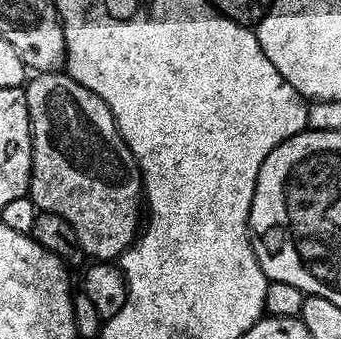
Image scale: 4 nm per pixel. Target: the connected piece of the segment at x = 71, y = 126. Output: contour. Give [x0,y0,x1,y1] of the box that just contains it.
[25,71,143,262]

